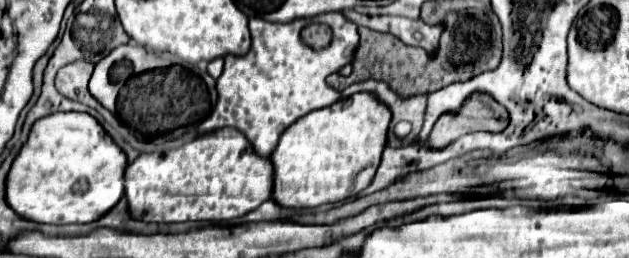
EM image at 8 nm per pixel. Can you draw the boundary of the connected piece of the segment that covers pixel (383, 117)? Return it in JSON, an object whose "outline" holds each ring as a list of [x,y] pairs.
{"outline":[[[354,93],[338,103],[332,103],[330,107],[322,107],[314,113],[308,113],[306,117],[300,117],[282,133],[278,147],[270,155],[274,163],[272,199],[276,199],[284,207],[318,207],[324,203],[338,203],[358,195],[370,185],[382,161],[388,125],[390,109],[386,109],[382,101],[370,97],[370,93]]]}

